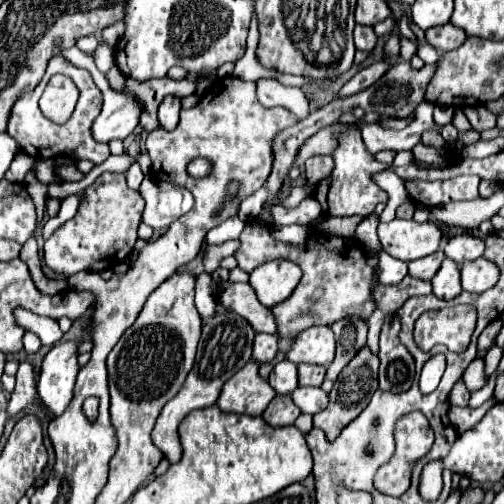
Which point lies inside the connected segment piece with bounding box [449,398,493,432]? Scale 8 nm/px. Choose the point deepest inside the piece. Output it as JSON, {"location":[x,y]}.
{"location":[463,418]}

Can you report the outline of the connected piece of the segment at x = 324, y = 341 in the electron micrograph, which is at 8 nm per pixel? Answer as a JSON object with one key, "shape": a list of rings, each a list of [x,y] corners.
{"shape":[[[311,326],[303,330],[291,350],[287,352],[287,360],[293,364],[321,364],[329,366],[335,356],[335,336],[329,326]]]}

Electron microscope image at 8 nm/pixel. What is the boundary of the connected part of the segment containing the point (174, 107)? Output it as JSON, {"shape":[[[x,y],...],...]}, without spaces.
{"shape":[[[165,96],[165,100],[159,106],[159,122],[165,130],[173,130],[179,122],[181,112],[181,98],[177,96]]]}

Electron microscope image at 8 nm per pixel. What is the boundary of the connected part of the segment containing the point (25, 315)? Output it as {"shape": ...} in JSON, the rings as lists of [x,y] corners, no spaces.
{"shape":[[[17,308],[17,310],[15,310],[15,316],[17,316],[17,322],[19,322],[23,328],[35,332],[35,334],[41,338],[41,342],[43,342],[45,348],[51,348],[51,346],[53,346],[55,342],[59,342],[61,336],[63,336],[59,324],[53,322],[51,318],[35,316],[33,312],[23,310],[23,308]]]}

